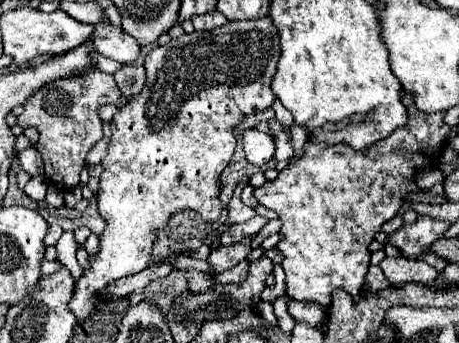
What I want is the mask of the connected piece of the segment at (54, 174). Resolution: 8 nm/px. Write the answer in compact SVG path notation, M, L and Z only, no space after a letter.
M98 69L82 77L68 77L54 81L38 89L24 105L24 113L18 117L22 129L34 127L40 133L36 149L40 151L46 167L46 177L60 185L62 189L74 189L80 183L80 171L86 165L86 153L102 139L102 121L98 117L98 107L116 105L120 99L120 89L112 75Z

